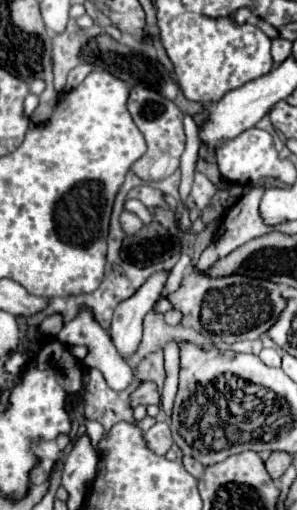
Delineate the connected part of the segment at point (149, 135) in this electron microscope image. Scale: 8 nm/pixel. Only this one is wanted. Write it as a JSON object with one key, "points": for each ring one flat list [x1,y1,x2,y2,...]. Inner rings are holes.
{"points":[[136,85,130,91,128,103,126,103,132,121,140,129,140,133,146,139,146,153,132,165,132,171,142,179,142,181,158,181,160,173,174,173,180,165,180,155,184,151,184,125,182,125,182,111,166,97,162,97,158,91,152,91,148,87]]}

